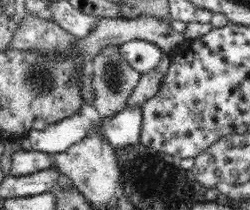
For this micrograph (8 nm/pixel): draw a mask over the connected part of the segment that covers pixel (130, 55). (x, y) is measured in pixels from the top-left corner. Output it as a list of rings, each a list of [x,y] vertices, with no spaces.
[[[133,39],[119,45],[119,53],[133,69],[143,76],[153,70],[162,59],[162,50],[146,40]]]

